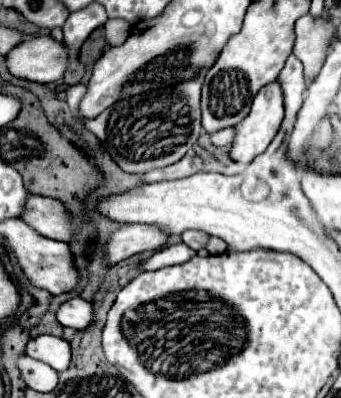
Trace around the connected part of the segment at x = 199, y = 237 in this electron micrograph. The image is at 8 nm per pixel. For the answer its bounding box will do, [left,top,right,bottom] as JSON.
[181,231,211,251]

